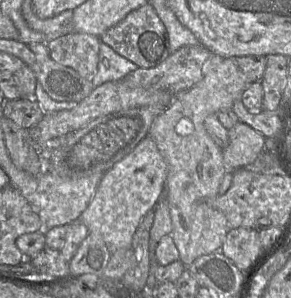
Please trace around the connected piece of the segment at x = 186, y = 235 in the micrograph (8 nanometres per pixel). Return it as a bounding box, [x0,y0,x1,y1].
[148,55,249,267]

